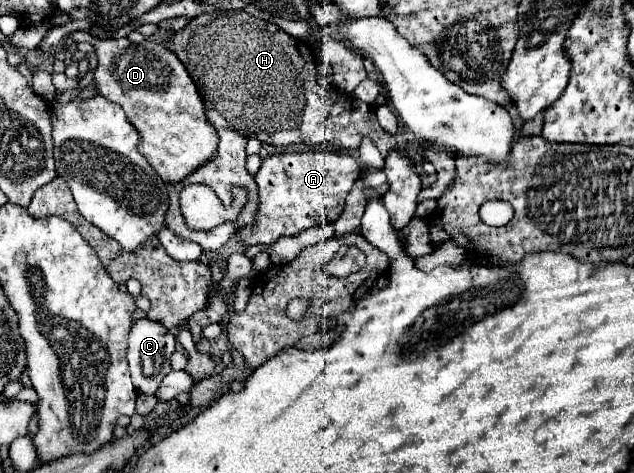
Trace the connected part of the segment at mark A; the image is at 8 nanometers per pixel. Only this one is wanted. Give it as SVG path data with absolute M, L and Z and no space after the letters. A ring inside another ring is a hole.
M311 151L311 153L283 153L263 159L261 169L255 175L259 185L259 205L255 225L245 225L237 230L239 239L245 245L269 245L281 235L297 235L303 229L333 223L343 207L345 197L359 177L361 165L349 153L333 151Z

